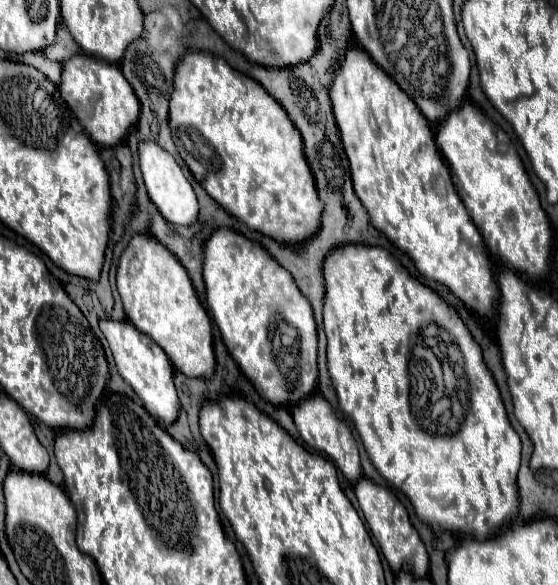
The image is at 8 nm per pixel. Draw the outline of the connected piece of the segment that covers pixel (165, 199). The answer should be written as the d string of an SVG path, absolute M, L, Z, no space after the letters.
M154 141L140 143L138 157L140 157L140 169L142 169L142 177L144 177L150 201L158 207L158 211L170 223L190 225L198 217L198 201L196 201L196 195L194 195L194 189L192 189L190 181L184 177L182 169L174 161L174 157Z

